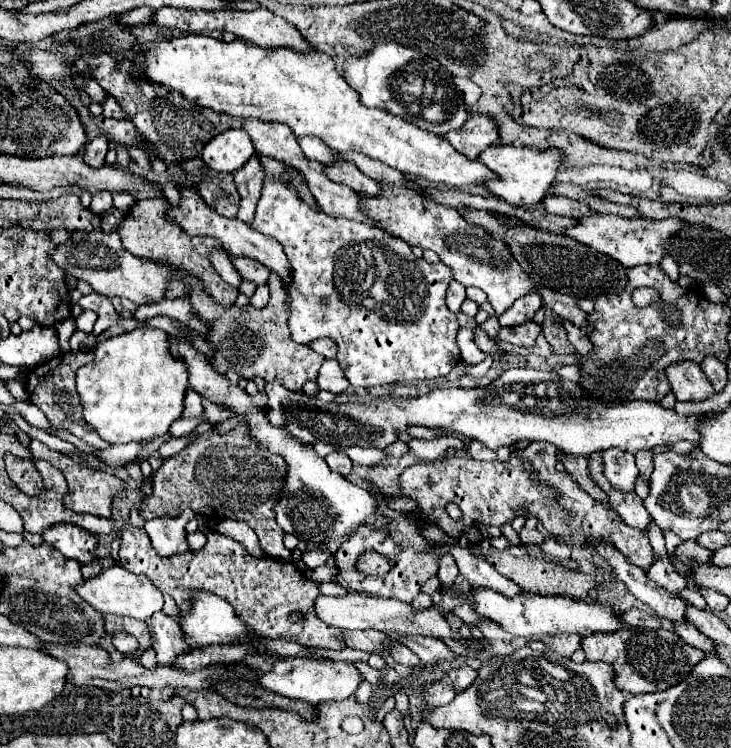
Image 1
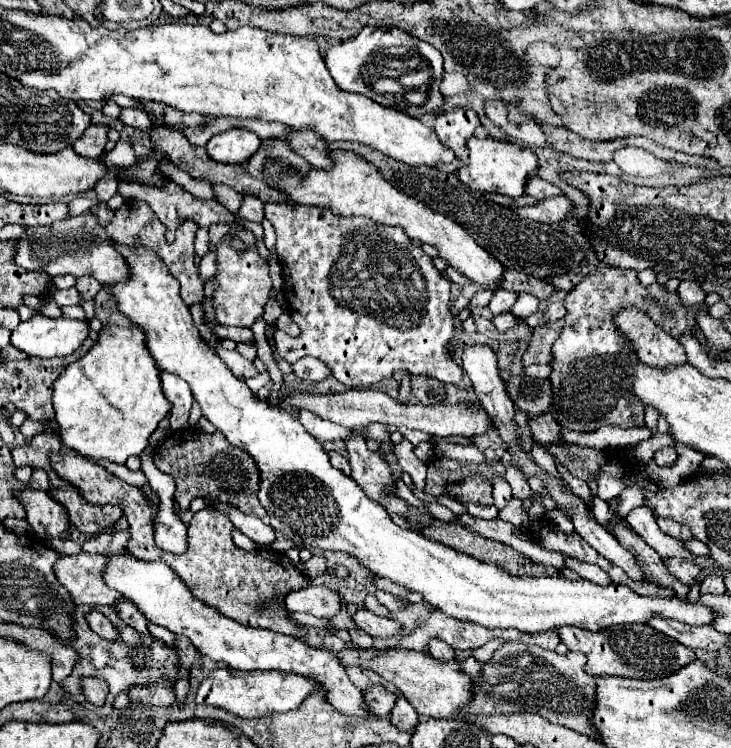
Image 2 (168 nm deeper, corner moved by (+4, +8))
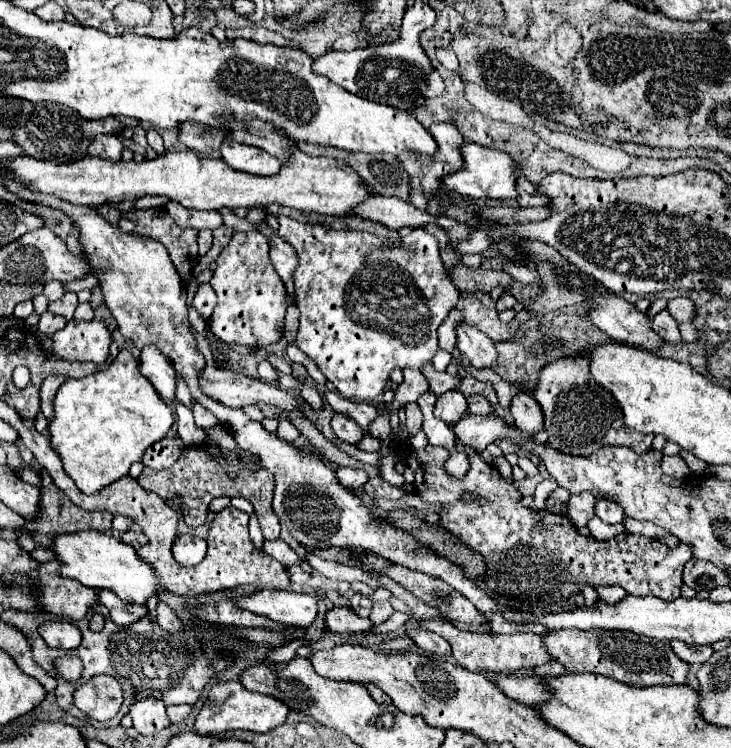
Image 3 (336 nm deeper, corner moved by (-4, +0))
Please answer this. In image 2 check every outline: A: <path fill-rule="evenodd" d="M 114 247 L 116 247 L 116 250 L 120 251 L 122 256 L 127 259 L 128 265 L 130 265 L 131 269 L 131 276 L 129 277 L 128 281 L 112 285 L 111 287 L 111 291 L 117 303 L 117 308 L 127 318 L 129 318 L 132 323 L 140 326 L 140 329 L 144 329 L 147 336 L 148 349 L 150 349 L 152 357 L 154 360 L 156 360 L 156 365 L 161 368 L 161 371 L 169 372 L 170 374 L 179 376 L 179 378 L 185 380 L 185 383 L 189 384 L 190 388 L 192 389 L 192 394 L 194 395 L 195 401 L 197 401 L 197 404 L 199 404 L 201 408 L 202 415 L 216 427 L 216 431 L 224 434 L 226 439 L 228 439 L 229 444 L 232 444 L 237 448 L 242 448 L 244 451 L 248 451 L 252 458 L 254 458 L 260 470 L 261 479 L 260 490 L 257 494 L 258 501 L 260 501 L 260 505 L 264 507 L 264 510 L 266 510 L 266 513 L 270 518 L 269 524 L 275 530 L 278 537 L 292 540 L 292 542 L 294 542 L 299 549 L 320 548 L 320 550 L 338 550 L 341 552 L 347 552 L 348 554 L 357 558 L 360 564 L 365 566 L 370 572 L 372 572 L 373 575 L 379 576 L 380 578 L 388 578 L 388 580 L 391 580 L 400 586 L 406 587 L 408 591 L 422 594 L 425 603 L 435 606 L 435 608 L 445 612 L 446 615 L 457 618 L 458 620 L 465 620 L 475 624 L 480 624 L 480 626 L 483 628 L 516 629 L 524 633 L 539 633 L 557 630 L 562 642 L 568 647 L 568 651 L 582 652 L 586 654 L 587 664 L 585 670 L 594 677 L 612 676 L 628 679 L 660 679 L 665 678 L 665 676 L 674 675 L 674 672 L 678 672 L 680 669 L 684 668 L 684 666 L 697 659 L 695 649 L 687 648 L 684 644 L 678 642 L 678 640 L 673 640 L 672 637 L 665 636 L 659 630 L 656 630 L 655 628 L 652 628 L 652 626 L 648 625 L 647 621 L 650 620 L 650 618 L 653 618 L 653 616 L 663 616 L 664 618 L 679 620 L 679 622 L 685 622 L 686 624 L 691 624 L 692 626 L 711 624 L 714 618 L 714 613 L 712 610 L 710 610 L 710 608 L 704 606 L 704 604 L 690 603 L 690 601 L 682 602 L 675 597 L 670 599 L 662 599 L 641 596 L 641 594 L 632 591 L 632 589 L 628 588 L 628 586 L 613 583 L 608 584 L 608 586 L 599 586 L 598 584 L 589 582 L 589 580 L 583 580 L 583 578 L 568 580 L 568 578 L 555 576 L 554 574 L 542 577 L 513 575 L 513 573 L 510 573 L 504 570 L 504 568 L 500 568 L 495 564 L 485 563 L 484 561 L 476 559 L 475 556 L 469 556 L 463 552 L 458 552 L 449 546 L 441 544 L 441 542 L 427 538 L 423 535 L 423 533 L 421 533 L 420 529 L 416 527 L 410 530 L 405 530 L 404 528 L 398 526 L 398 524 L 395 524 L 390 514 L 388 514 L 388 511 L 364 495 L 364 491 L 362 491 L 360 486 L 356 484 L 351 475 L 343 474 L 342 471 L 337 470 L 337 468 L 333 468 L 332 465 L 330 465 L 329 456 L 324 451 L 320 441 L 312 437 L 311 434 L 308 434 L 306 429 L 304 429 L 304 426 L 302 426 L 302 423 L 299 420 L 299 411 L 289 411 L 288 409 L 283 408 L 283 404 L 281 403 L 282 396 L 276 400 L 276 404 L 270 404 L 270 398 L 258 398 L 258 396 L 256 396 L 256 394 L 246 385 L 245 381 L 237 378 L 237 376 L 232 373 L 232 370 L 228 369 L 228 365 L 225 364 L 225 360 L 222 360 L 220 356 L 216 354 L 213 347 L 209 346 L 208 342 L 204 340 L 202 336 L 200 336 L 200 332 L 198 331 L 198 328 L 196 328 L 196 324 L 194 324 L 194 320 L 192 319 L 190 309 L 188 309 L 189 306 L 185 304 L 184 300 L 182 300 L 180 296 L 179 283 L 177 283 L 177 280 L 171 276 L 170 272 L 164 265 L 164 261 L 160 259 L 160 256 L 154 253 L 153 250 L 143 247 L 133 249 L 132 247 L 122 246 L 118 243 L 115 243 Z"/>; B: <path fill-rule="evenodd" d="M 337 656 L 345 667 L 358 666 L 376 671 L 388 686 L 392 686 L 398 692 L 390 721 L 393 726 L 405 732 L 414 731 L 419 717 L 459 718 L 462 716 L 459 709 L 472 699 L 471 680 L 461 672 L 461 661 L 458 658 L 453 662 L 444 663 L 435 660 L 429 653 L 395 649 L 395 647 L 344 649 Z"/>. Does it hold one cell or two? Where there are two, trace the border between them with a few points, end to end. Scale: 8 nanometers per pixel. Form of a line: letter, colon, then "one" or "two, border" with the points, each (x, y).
A: two, border (646, 623), (619, 623), (600, 631), (563, 625), (557, 630)
B: two, border (398, 694), (400, 693), (407, 700), (419, 716)

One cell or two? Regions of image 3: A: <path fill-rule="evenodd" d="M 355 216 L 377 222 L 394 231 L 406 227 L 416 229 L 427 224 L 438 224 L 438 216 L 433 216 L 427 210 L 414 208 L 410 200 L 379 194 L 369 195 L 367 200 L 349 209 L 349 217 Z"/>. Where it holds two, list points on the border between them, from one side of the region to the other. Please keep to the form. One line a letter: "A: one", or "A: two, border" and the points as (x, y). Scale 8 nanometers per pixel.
A: one

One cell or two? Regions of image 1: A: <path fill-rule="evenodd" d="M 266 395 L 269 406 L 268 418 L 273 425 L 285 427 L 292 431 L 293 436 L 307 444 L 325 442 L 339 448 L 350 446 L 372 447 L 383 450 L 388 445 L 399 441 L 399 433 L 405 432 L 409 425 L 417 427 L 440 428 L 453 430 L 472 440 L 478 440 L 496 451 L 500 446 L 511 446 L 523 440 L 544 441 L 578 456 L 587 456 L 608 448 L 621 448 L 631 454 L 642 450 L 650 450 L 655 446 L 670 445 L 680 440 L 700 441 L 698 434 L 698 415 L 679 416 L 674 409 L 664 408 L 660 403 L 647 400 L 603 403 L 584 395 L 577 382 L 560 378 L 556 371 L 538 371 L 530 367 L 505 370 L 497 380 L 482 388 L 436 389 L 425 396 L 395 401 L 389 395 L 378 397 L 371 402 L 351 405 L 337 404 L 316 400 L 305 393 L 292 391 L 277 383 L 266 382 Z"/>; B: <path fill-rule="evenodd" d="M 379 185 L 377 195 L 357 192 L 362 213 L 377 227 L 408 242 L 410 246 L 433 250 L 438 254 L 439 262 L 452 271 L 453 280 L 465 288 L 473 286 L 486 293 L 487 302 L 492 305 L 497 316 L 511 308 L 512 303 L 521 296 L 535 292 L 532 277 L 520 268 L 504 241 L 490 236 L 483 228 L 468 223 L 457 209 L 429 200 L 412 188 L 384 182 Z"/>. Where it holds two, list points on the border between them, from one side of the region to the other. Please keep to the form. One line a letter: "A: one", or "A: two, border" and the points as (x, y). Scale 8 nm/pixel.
A: one
B: one

